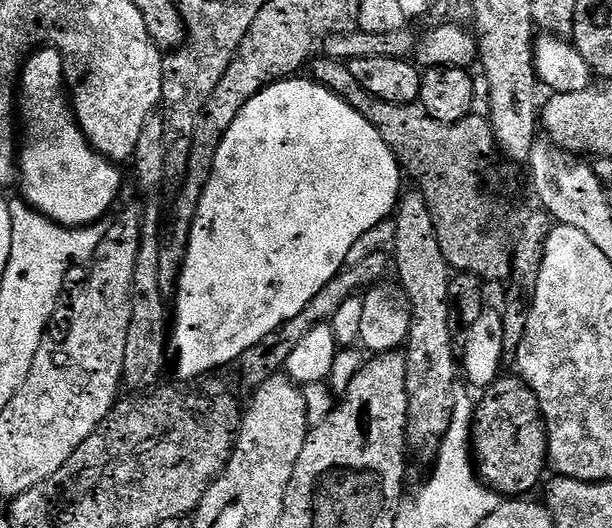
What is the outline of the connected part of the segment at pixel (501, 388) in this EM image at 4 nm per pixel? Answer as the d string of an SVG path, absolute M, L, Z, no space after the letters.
M504 374L497 378L481 395L484 397L481 398L480 404L478 400L475 405L472 414L470 452L474 457L475 471L493 492L504 498L524 498L532 494L536 487L539 489L545 479L544 468L546 472L548 464L548 431L544 428L544 415L540 413L534 390L530 390L528 383L520 379L519 375L511 375Z

